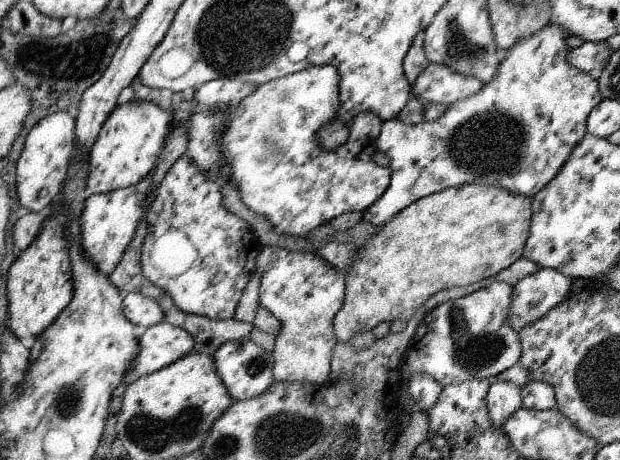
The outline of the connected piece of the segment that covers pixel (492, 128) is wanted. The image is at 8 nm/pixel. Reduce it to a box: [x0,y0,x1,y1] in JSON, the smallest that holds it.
[363,23,604,227]

